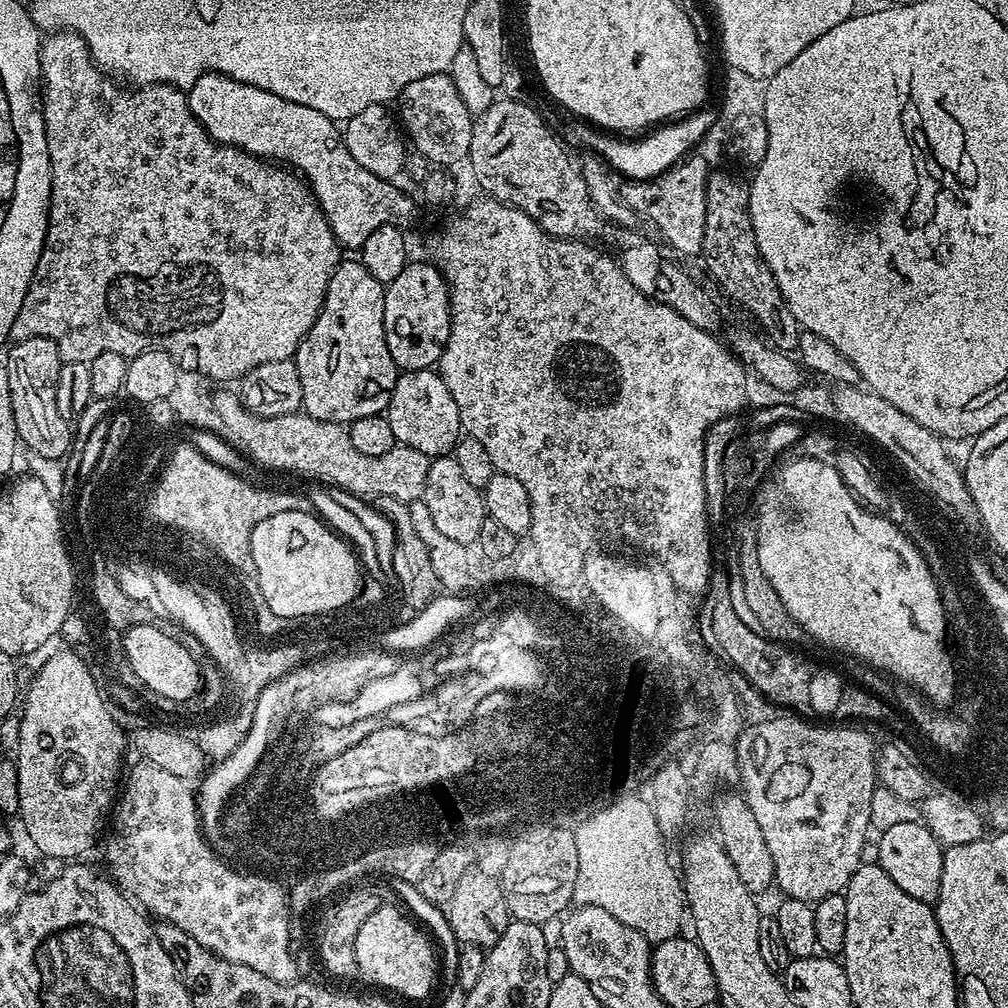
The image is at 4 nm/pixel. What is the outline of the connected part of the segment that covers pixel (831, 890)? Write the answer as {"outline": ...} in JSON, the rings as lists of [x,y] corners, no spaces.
{"outline":[[[805,719],[800,724],[792,722],[792,720],[782,720],[782,722],[772,722],[772,724],[764,724],[758,726],[754,730],[750,730],[740,744],[742,750],[742,764],[744,764],[744,778],[746,778],[746,789],[742,794],[750,806],[751,813],[758,821],[762,834],[765,835],[767,849],[770,850],[771,858],[775,864],[775,878],[777,889],[781,889],[791,900],[806,901],[814,904],[816,901],[830,894],[841,893],[846,887],[861,864],[861,852],[871,829],[870,818],[870,801],[873,798],[873,792],[878,787],[878,777],[876,775],[876,744],[875,739],[862,730],[854,728],[844,728],[848,726],[825,726],[817,724],[814,726],[812,722]]]}

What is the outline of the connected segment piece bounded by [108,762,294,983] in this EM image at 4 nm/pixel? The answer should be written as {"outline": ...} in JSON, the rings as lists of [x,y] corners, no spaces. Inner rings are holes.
{"outline":[[[139,763],[131,765],[132,780],[128,793],[119,797],[118,807],[111,821],[112,837],[108,840],[111,879],[141,909],[147,910],[153,917],[156,915],[157,921],[192,930],[200,942],[208,944],[211,952],[228,961],[248,965],[274,981],[293,983],[294,964],[286,952],[284,898],[280,890],[267,880],[236,876],[235,872],[229,872],[219,860],[211,858],[208,848],[196,835],[196,830],[201,826],[201,817],[197,793],[194,790],[192,793],[193,785],[178,778],[178,774],[162,770],[162,766]]]}

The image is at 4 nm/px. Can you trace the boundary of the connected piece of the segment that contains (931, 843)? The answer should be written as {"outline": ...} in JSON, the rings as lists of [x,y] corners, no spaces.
{"outline":[[[915,820],[898,822],[898,826],[883,829],[879,836],[875,856],[880,869],[890,874],[890,882],[894,882],[894,886],[899,886],[901,890],[906,890],[910,898],[918,898],[924,904],[935,905],[940,896],[944,861],[944,848],[936,835],[923,822]]]}

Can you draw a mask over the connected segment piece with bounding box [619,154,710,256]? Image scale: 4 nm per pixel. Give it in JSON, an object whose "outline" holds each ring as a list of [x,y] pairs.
{"outline":[[[688,154],[679,163],[648,180],[629,179],[619,185],[622,198],[640,218],[649,220],[676,252],[692,256],[704,247],[706,230],[706,186],[710,175],[704,156]]]}

